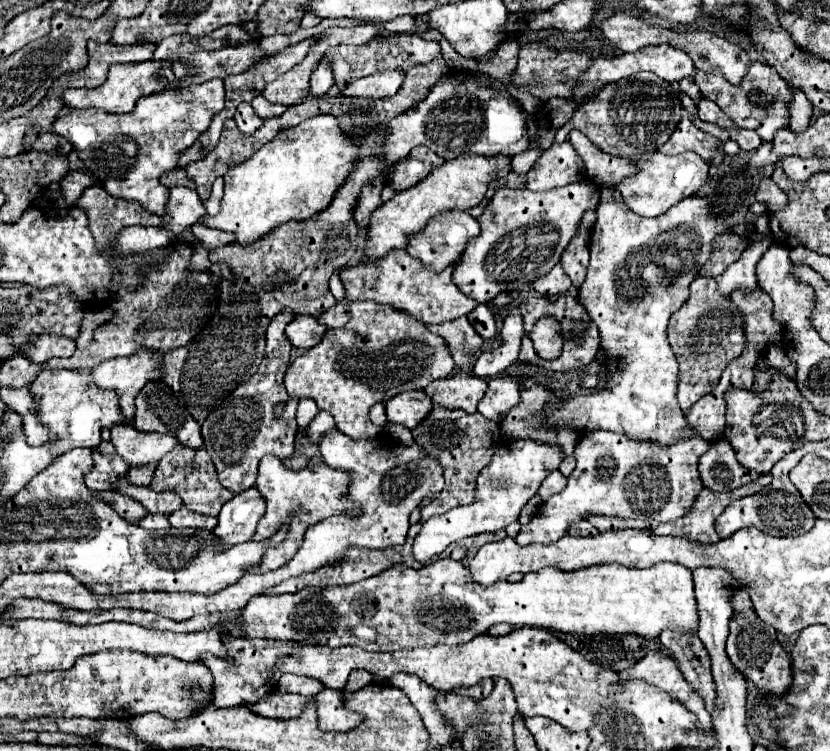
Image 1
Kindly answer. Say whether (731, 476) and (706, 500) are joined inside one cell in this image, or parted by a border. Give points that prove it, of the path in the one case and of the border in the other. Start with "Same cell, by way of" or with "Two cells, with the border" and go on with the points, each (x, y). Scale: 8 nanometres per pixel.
Two cells, with the border (703, 487), (711, 488), (716, 492), (725, 492), (728, 490), (733, 490), (742, 487), (744, 484), (747, 484), (752, 480), (757, 480), (761, 475)

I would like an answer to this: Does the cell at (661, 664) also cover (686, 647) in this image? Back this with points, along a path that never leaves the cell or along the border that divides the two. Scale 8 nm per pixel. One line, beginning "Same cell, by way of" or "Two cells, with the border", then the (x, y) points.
Two cells, with the border (664, 651), (673, 658), (673, 661), (676, 661), (678, 670), (688, 681), (689, 687), (693, 688), (693, 691)

